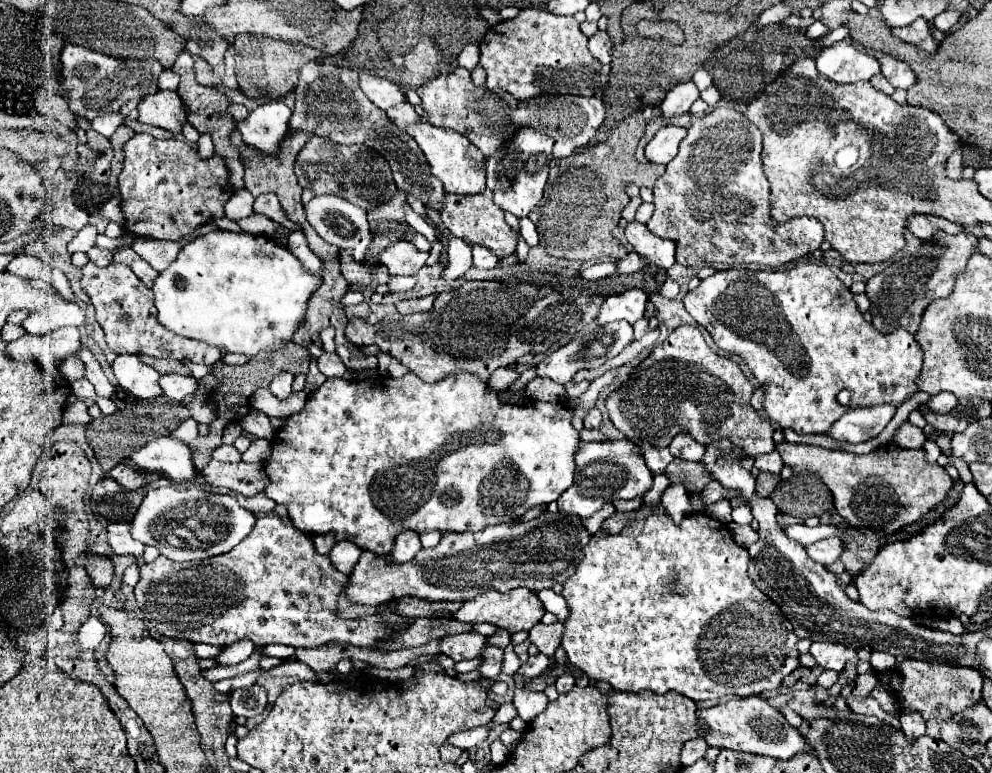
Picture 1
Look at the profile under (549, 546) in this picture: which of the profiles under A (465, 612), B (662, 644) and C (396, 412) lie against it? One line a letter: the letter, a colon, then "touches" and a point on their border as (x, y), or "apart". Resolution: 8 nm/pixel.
A: touches (501, 592)
B: touches (579, 560)
C: touches (482, 529)

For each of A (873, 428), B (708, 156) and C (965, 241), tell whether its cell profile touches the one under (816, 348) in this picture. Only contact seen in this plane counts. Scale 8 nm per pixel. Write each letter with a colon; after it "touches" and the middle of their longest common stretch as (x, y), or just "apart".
A: touches (874, 405)
B: touches (780, 267)
C: touches (892, 331)

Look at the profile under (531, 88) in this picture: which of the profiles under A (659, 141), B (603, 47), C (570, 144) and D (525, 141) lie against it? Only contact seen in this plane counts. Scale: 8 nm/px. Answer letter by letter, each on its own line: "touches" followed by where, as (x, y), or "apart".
A: apart
B: touches (593, 55)
C: touches (540, 95)
D: apart

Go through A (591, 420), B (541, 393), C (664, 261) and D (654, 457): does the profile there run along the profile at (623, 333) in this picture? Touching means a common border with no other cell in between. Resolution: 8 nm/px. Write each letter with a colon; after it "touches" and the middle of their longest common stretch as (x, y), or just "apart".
A: apart
B: touches (550, 379)
C: apart
D: apart

